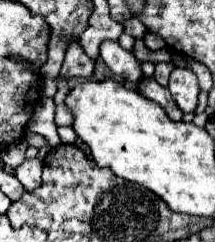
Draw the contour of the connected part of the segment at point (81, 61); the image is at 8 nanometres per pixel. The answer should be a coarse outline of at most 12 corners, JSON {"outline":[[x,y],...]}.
{"outline":[[70,43],[62,79],[90,77],[94,61],[80,43]]}

